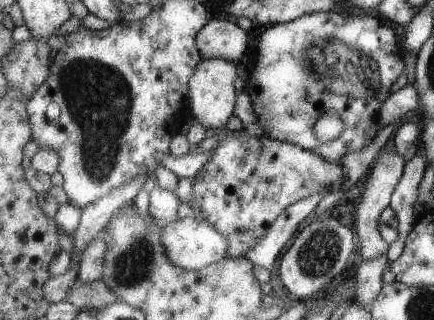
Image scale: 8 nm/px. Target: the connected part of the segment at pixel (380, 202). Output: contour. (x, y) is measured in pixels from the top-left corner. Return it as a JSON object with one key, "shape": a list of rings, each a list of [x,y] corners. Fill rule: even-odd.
{"shape":[[[392,144],[381,150],[377,160],[370,169],[365,188],[360,199],[356,203],[353,214],[354,231],[358,239],[358,248],[360,248],[360,260],[371,260],[379,255],[387,254],[390,244],[381,236],[379,226],[381,215],[391,206],[391,199],[395,189],[398,187],[407,161],[396,151]]]}

